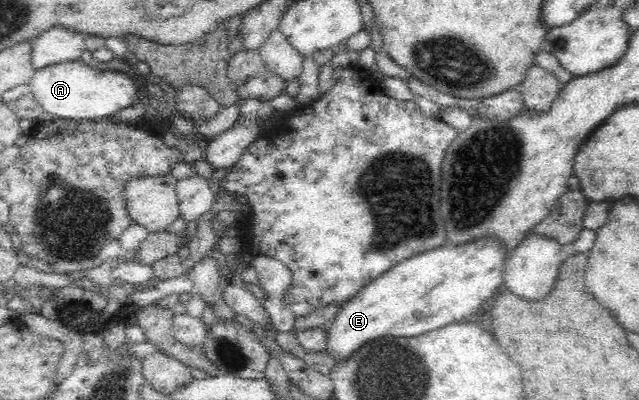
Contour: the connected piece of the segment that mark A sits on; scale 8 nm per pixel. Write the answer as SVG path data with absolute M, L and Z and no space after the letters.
M80 59L60 62L35 70L30 79L29 91L42 109L54 118L68 121L98 121L116 112L139 104L142 95L138 93L137 78L121 71L100 71L92 64L84 64Z

